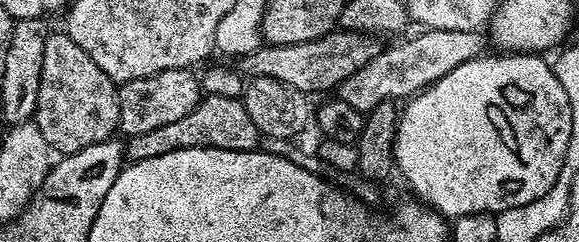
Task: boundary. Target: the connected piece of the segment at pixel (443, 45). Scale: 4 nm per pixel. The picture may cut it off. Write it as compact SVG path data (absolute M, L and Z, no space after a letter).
M424 29L419 33L423 34L409 39L408 42L401 43L400 46L391 46L388 50L387 47L380 49L379 54L373 56L373 60L369 60L369 64L365 64L365 68L353 72L353 76L349 76L340 84L337 88L338 97L347 101L359 111L369 112L373 108L377 108L379 102L400 100L399 98L403 98L402 100L410 99L419 91L426 90L441 76L453 72L453 68L480 57L484 53L483 42L485 46L485 38L478 30L473 32L449 32L448 30Z

